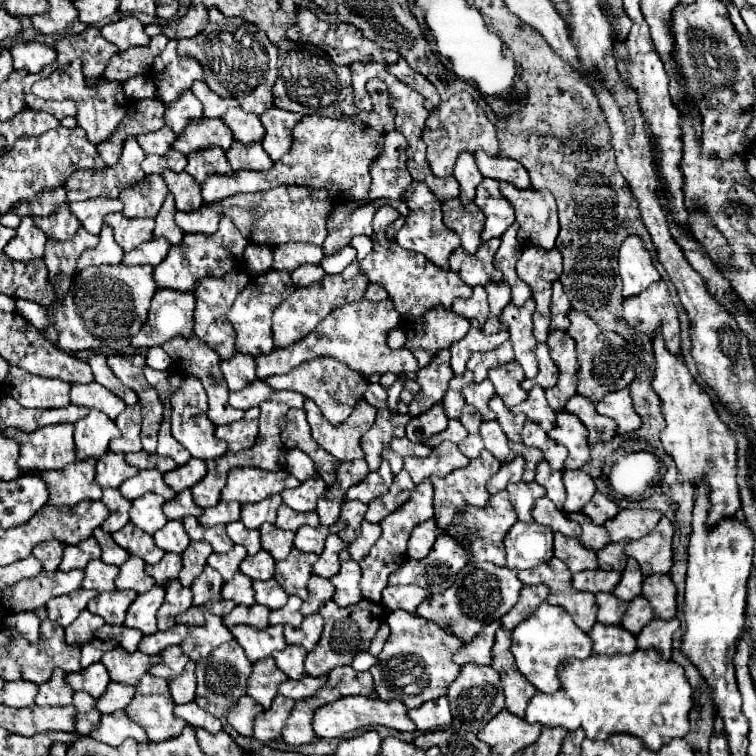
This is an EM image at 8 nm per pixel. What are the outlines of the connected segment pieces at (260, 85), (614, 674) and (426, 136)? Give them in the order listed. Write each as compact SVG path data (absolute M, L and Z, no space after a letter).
M216 8L208 10L210 20L194 40L178 40L178 56L192 56L196 58L206 74L206 84L222 98L234 96L244 112L252 112L260 116L268 108L274 106L272 102L272 86L276 82L276 58L278 48L270 44L266 34L258 30L254 24L242 18L226 18Z
M654 650L612 656L592 654L586 660L564 660L558 676L562 690L582 708L582 730L588 738L604 740L614 732L626 732L640 736L650 750L660 750L672 738L682 738L690 730L688 714L694 700L684 668L674 660L662 660Z
M464 92L454 94L446 102L440 102L440 106L430 112L426 126L422 130L422 140L428 146L430 170L438 178L452 176L452 168L460 152L476 152L476 148L482 148L484 152L488 152L488 156L500 154L500 140L496 136L496 124L488 118L480 102Z

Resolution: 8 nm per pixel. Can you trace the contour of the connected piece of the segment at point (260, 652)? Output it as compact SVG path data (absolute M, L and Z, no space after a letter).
M282 624L268 626L268 628L262 628L262 630L252 628L252 626L234 626L234 628L230 628L230 632L234 634L234 638L244 648L246 656L252 662L264 660L264 658L272 656L272 652L286 648Z

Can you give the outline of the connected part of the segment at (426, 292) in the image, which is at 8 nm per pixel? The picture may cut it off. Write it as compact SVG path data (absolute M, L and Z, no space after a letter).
M399 217L386 228L386 240L390 244L390 250L380 244L376 234L372 234L374 250L364 260L360 260L360 268L372 284L378 284L388 292L388 298L394 302L394 308L400 314L400 318L404 322L414 322L414 320L422 318L432 308L442 306L444 310L450 310L452 302L460 296L462 298L470 296L472 288L462 278L458 278L454 272L434 268L434 264L430 264L430 260L418 256L418 252L406 252L404 248L398 248L394 236L396 236L398 228L404 223L405 218Z

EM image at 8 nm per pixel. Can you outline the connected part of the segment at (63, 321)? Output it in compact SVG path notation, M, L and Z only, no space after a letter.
M116 264L78 272L78 280L74 280L70 296L66 296L56 312L58 346L66 352L98 350L102 346L112 350L128 348L134 334L146 322L154 292L156 288L150 266L126 268L124 264Z

